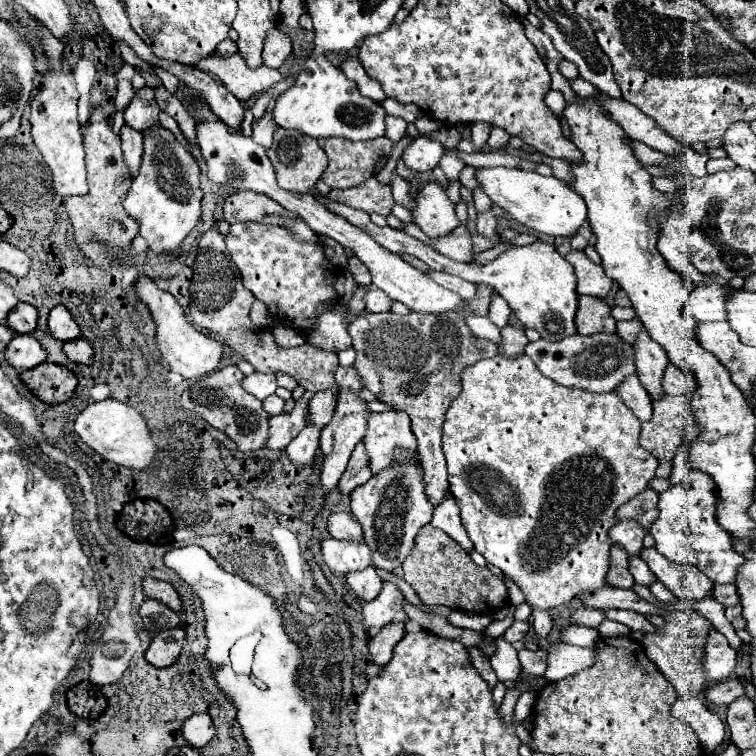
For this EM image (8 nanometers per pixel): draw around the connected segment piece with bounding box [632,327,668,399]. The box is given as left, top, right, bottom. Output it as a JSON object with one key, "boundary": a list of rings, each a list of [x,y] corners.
{"boundary":[[[644,327],[640,329],[632,347],[634,347],[634,355],[636,355],[636,369],[638,369],[640,381],[644,383],[648,393],[654,399],[658,399],[658,395],[664,393],[664,389],[660,387],[660,379],[662,379],[664,367],[668,363],[666,353],[658,343],[654,343],[650,339],[650,335]]]}

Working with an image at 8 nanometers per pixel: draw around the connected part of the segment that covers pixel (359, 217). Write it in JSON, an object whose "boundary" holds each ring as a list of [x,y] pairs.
{"boundary":[[[316,197],[316,199],[326,203],[328,209],[336,211],[340,217],[350,221],[352,225],[366,231],[372,239],[376,239],[380,245],[384,245],[392,253],[410,253],[410,255],[422,259],[430,269],[448,271],[448,273],[458,275],[470,283],[492,285],[506,299],[506,303],[516,313],[516,317],[522,321],[522,325],[536,329],[544,339],[560,341],[560,339],[576,333],[576,327],[574,327],[574,313],[578,307],[576,277],[572,275],[572,265],[556,251],[554,245],[550,245],[546,241],[534,241],[534,243],[524,245],[524,247],[510,247],[504,253],[500,253],[494,261],[478,267],[478,265],[458,263],[458,261],[452,261],[448,257],[442,257],[440,253],[432,251],[428,245],[424,245],[416,237],[410,237],[398,229],[392,229],[388,225],[378,227],[370,221],[368,213],[364,213],[364,211],[350,209],[348,205],[342,205],[342,203],[330,203],[328,197]]]}

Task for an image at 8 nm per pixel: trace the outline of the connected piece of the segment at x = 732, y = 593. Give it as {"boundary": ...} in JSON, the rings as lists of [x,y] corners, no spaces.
{"boundary":[[[718,583],[714,587],[714,599],[720,601],[724,607],[730,607],[730,605],[736,605],[740,599],[736,595],[736,587],[732,583]]]}

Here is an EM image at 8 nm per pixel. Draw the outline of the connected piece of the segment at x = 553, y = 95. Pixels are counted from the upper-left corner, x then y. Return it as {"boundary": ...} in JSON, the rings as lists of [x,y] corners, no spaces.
{"boundary":[[[554,89],[546,95],[546,103],[548,103],[548,107],[550,107],[556,115],[560,115],[562,109],[566,107],[566,101],[564,101],[562,93],[560,93],[560,91],[554,91]]]}

